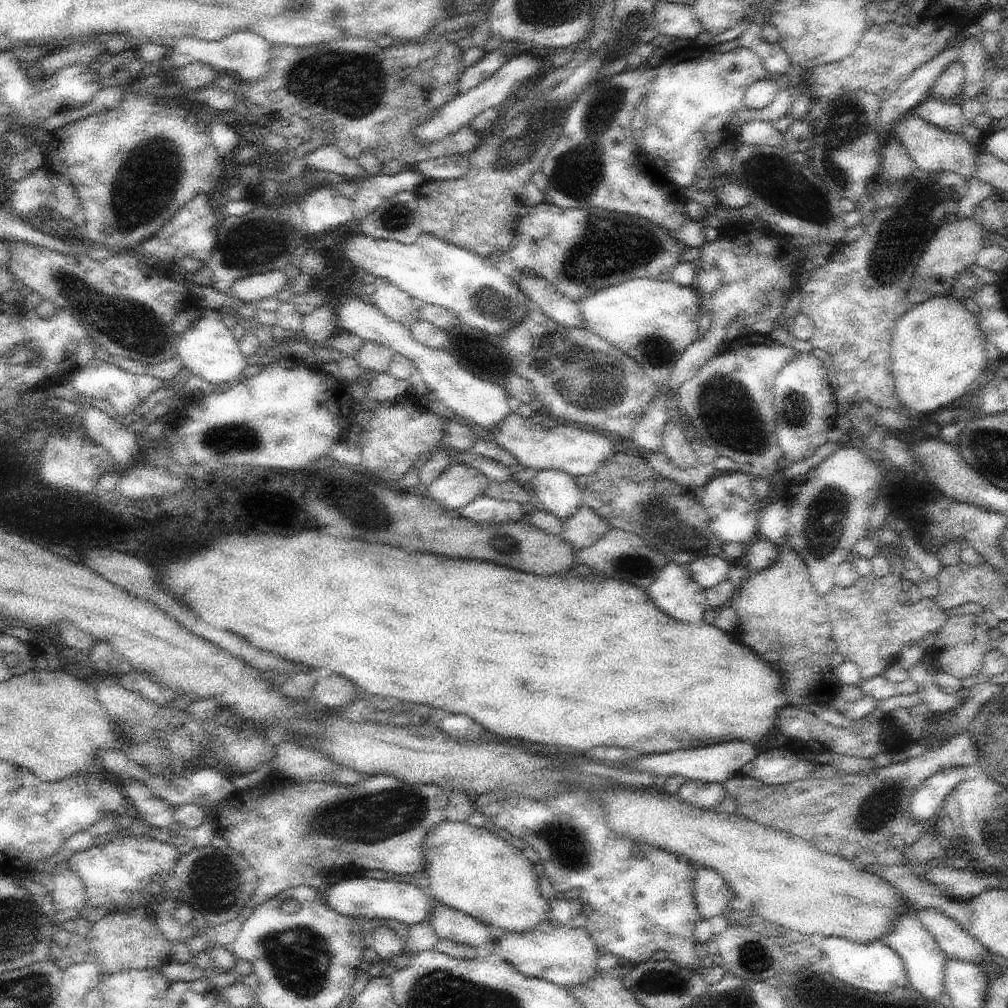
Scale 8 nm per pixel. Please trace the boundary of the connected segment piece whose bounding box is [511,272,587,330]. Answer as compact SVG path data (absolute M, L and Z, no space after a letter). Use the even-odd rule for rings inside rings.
M511 272L511 278L519 284L521 292L529 298L529 302L537 304L545 316L549 316L565 328L587 330L579 304L563 296L553 284L549 284L541 276L527 276L519 272Z

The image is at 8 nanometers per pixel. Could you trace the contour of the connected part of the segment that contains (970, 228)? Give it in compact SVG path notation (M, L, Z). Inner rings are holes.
M947 218L937 228L937 232L933 234L931 242L927 244L923 256L919 258L917 268L911 276L911 284L907 288L907 298L909 298L911 308L921 304L921 302L927 302L931 298L945 298L951 294L951 286L953 286L955 276L961 270L967 270L971 264L975 264L977 254L985 248L983 234L985 234L985 228L975 218L969 218L969 220L961 220L961 218L949 220Z

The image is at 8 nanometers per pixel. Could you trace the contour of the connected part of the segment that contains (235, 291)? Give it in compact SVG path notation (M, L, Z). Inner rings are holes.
M283 270L279 272L267 272L267 274L255 274L243 280L235 280L233 288L229 290L229 296L239 298L241 302L255 302L263 298L275 296L283 286L285 286L285 274Z

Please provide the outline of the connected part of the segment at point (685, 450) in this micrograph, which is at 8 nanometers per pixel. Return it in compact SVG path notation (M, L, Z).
M667 420L665 428L663 428L663 434L661 434L661 442L663 442L663 452L677 466L681 466L681 468L699 466L699 460L695 458L695 452L689 448L691 442L687 442L683 438L683 430L681 430L679 420L677 422Z

